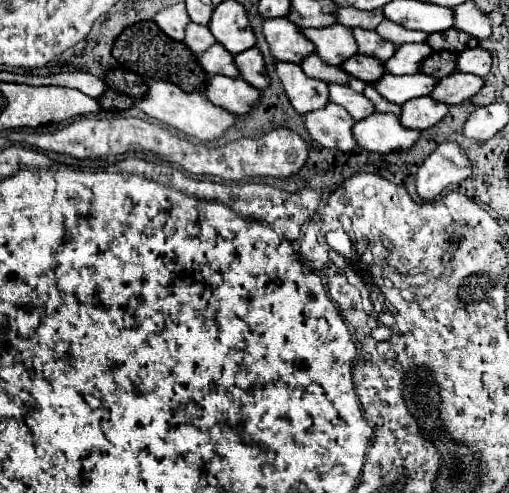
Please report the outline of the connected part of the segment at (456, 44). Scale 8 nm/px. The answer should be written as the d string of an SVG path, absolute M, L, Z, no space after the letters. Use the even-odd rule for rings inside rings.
M445 30L445 32L435 32L429 36L427 44L433 50L449 50L449 52L461 52L465 48L471 48L475 40L469 34L463 34L461 30Z

